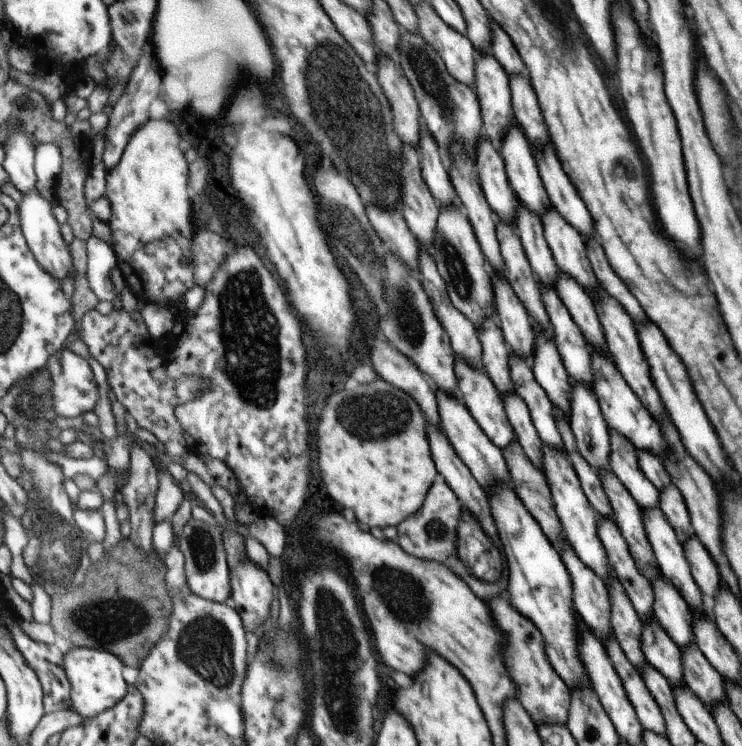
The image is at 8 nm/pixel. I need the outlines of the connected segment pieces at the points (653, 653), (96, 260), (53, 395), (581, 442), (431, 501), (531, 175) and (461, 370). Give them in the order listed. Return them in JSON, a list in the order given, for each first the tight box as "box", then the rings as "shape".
[{"box":[641,619,684,688],"shape":[[[653,619],[642,626],[641,651],[647,664],[653,666],[672,688],[683,685],[684,668],[680,650]]]},{"box":[86,236,118,301],"shape":[[[93,236],[86,242],[88,252],[88,280],[93,292],[100,301],[115,300],[117,292],[111,282],[109,273],[118,265],[113,244],[109,244]]]},{"box":[46,348,101,418],"shape":[[[63,348],[51,356],[46,367],[51,372],[51,380],[53,380],[53,386],[51,386],[53,390],[50,391],[48,397],[50,399],[48,406],[55,411],[56,415],[77,418],[87,412],[94,412],[101,398],[101,388],[89,361],[81,358],[77,351],[71,352]]]},{"box":[568,383,610,475],"shape":[[[571,383],[568,422],[579,455],[599,475],[607,472],[610,450],[608,428],[591,387]]]},{"box":[397,480,462,560],"shape":[[[435,480],[431,484],[430,491],[427,493],[427,504],[419,508],[408,519],[403,520],[397,528],[397,540],[411,552],[411,556],[417,556],[417,544],[419,544],[419,554],[431,560],[447,560],[447,556],[456,554],[458,547],[458,524],[462,520],[461,502],[455,496],[450,486],[443,480]]]},{"box":[500,124,551,218],"shape":[[[511,124],[500,144],[502,156],[506,162],[506,176],[515,198],[530,212],[537,213],[540,218],[551,206],[541,186],[529,142],[525,140],[523,132],[515,124]]]},{"box":[454,358,514,450],"shape":[[[454,358],[454,372],[455,377],[458,380],[457,394],[465,410],[469,412],[469,415],[475,420],[475,424],[479,426],[479,429],[491,444],[493,444],[499,450],[507,448],[507,444],[511,444],[514,440],[514,430],[511,429],[510,422],[507,421],[506,412],[503,409],[502,398],[497,393],[497,390],[493,388],[491,380],[487,378],[485,373],[471,368],[463,358]]]}]

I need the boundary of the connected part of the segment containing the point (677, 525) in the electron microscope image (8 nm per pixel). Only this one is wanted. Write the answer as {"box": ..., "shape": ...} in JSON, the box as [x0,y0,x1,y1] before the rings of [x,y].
{"box":[657,483,694,546],"shape":[[[672,483],[663,488],[659,492],[659,504],[657,504],[663,518],[667,520],[667,524],[671,526],[671,530],[675,532],[675,538],[681,546],[685,544],[685,540],[694,535],[691,528],[689,510],[686,509],[685,498],[679,493],[678,488]]]}

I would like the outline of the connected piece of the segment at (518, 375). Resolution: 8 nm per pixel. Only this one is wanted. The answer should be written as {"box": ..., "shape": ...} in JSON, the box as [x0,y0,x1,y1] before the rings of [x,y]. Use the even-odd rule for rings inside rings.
{"box":[509,356,563,452],"shape":[[[509,356],[509,377],[513,384],[513,391],[523,400],[531,424],[542,444],[563,452],[563,444],[553,416],[553,405],[547,400],[543,388],[533,378],[529,363],[530,360],[523,360],[519,356]]]}

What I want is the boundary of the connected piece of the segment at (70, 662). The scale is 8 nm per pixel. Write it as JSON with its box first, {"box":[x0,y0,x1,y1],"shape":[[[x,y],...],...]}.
{"box":[66,647,130,719],"shape":[[[74,647],[66,654],[66,672],[71,680],[74,712],[85,719],[94,719],[118,706],[130,692],[130,685],[123,678],[125,662],[114,653],[99,648]]]}

